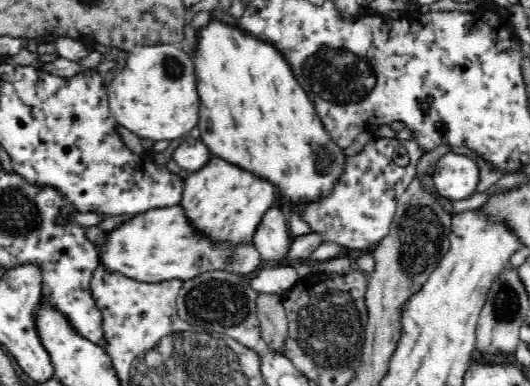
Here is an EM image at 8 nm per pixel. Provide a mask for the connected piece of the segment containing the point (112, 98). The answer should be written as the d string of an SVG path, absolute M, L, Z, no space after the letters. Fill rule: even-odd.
M179 44L142 46L126 53L124 64L108 84L106 96L120 126L153 142L185 136L199 120L193 61Z

